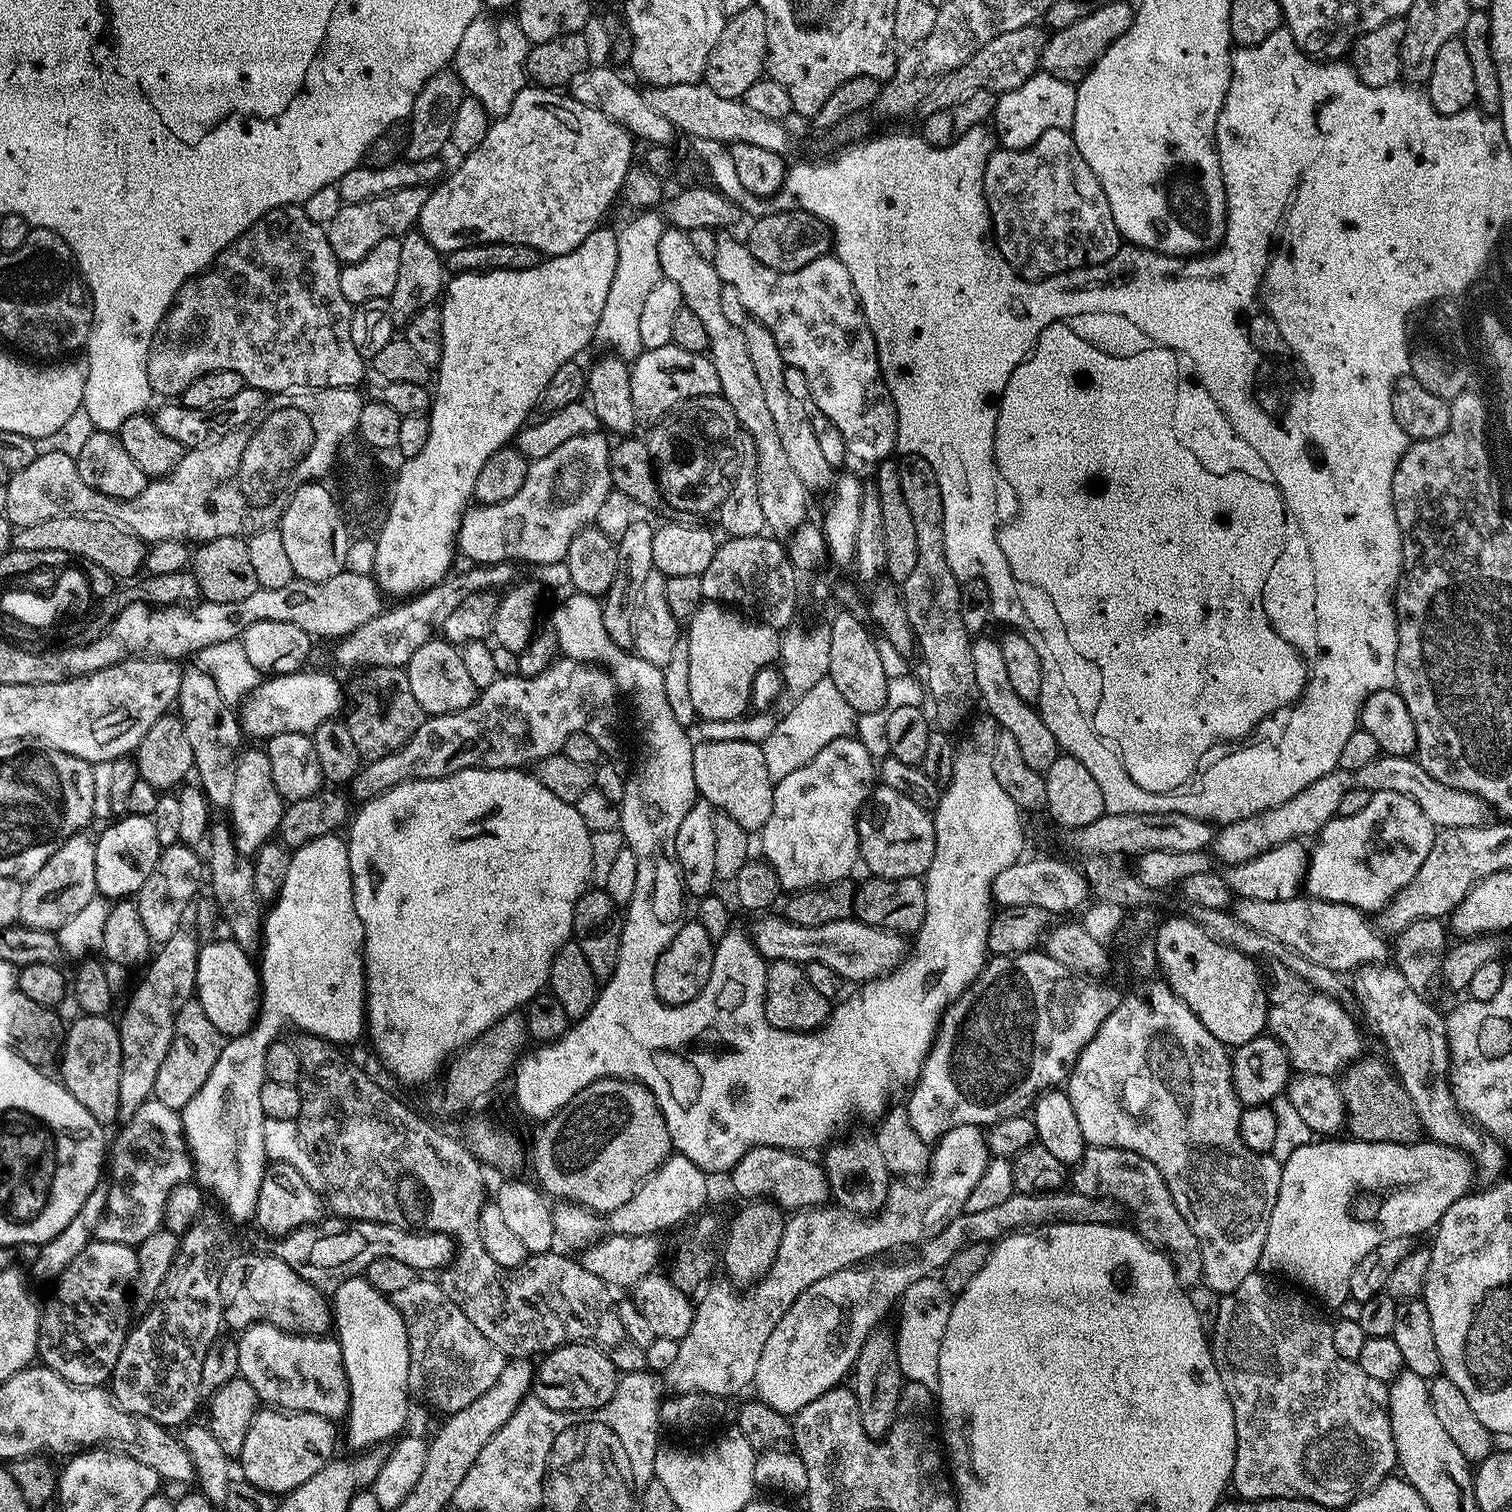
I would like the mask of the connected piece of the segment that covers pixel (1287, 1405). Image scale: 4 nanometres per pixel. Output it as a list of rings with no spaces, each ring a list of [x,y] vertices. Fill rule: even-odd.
[[[1251,1272],[1242,1278],[1242,1286],[1233,1292],[1221,1295],[1216,1306],[1216,1323],[1210,1328],[1212,1357],[1216,1363],[1218,1374],[1222,1378],[1222,1386],[1230,1398],[1230,1406],[1234,1410],[1234,1430],[1236,1431],[1236,1457],[1232,1471],[1231,1487],[1236,1487],[1235,1495],[1242,1500],[1277,1500],[1278,1498],[1294,1498],[1309,1500],[1315,1504],[1326,1506],[1330,1510],[1347,1509],[1352,1501],[1364,1496],[1378,1487],[1386,1477],[1393,1475],[1396,1463],[1396,1447],[1394,1434],[1390,1430],[1390,1410],[1388,1409],[1388,1385],[1378,1382],[1378,1378],[1370,1378],[1366,1370],[1360,1368],[1355,1360],[1341,1358],[1338,1350],[1334,1350],[1332,1324],[1324,1321],[1321,1309],[1307,1295],[1293,1290],[1291,1287],[1279,1288],[1275,1279]]]

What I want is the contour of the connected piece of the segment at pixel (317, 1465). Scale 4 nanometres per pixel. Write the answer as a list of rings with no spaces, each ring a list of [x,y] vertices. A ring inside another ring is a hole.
[[[271,1406],[261,1407],[254,1414],[254,1422],[246,1433],[246,1440],[238,1457],[243,1479],[258,1490],[273,1494],[287,1494],[302,1482],[314,1478],[337,1455],[336,1428],[333,1421],[318,1414],[285,1412]]]

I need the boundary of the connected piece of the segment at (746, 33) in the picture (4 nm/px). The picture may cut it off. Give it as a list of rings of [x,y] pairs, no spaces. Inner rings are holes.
[[[755,6],[742,10],[742,14],[727,17],[722,38],[706,62],[703,83],[714,90],[714,94],[722,94],[722,98],[739,100],[744,97],[746,90],[754,86],[766,72],[768,47],[766,46],[766,14]]]

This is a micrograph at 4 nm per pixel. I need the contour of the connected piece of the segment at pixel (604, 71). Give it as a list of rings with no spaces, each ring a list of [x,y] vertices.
[[[589,66],[572,80],[570,85],[570,95],[580,103],[584,103],[594,110],[601,111],[608,119],[620,124],[633,137],[648,140],[649,145],[666,144],[671,145],[674,129],[671,122],[662,118],[662,114],[648,105],[644,98],[644,93],[638,87],[635,88],[628,80],[623,80],[612,68],[595,68]]]

